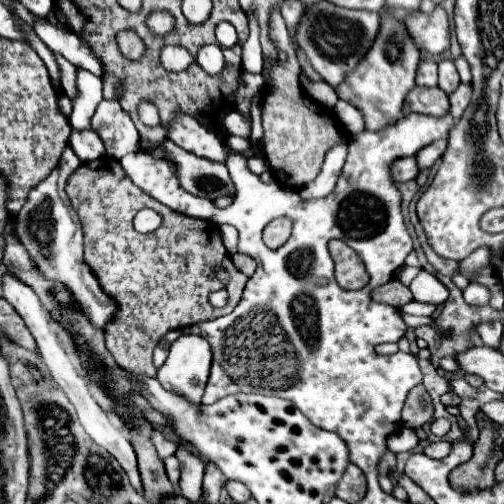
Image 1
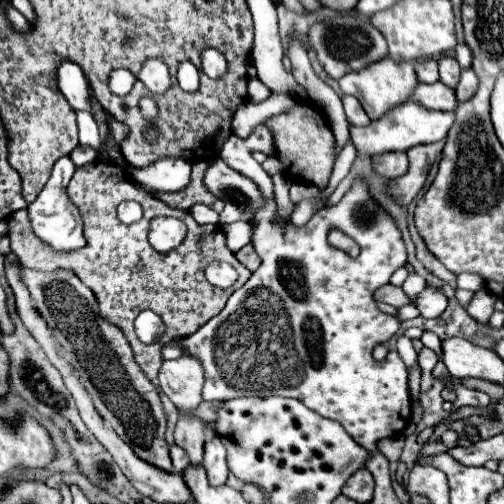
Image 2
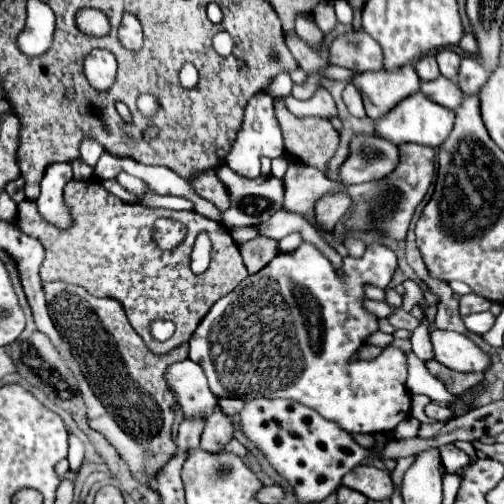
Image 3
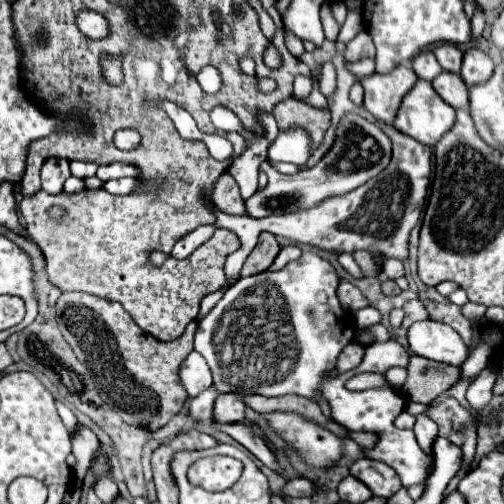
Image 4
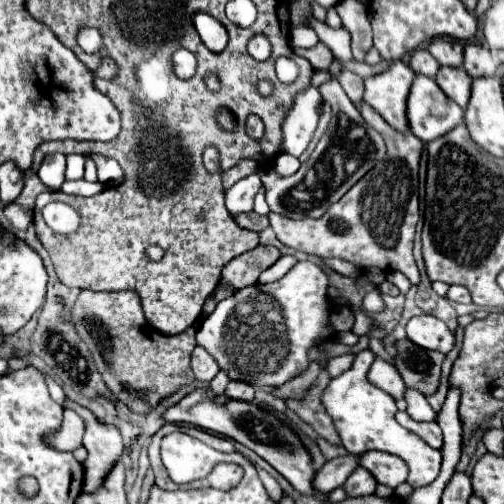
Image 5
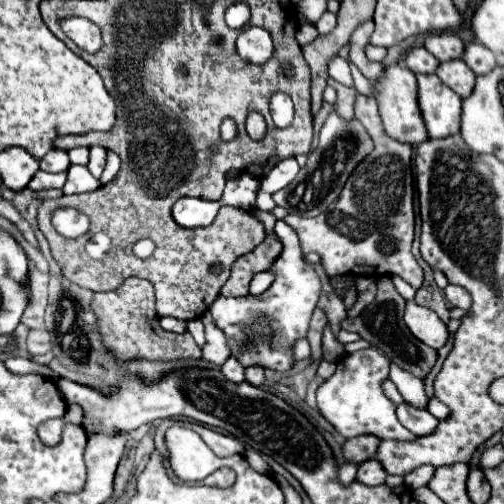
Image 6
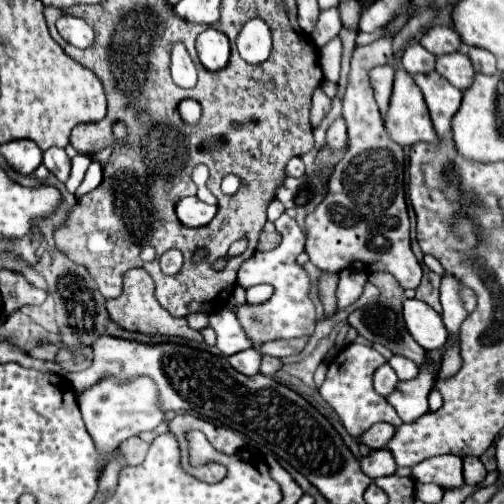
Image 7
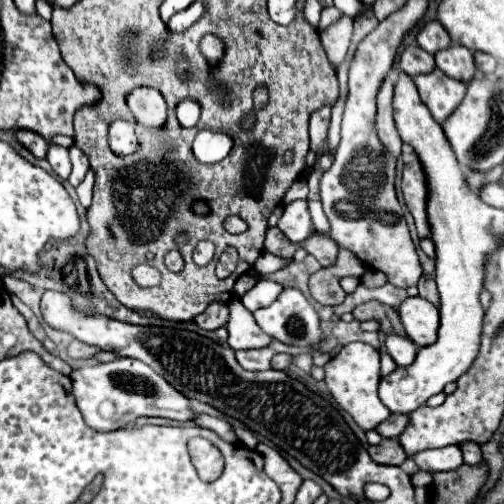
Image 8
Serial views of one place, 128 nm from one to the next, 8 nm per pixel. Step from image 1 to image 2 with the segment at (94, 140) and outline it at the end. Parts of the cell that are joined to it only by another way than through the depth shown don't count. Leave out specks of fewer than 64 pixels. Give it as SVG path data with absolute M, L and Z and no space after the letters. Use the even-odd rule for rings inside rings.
M76 146L76 150L70 154L70 158L72 158L74 166L80 168L80 166L94 162L98 158L98 152L94 148L88 148L88 146Z

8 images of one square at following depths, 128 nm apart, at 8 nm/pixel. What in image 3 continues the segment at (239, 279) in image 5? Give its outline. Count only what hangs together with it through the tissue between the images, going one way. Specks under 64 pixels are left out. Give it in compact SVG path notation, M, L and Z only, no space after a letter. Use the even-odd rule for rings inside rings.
M214 170L200 174L198 180L194 178L194 180L192 180L192 186L196 188L196 192L198 192L202 198L210 200L210 202L212 202L214 206L218 206L220 210L230 208L230 196L228 196L228 190L220 184L220 178L216 176ZM260 236L260 238L252 240L250 244L242 244L240 254L244 258L248 272L256 274L256 272L260 272L260 268L264 268L278 254L278 240Z

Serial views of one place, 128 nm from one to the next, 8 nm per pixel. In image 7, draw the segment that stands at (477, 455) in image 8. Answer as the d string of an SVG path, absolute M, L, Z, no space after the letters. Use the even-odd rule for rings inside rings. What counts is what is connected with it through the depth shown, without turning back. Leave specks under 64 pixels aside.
M466 456L464 458L464 482L466 484L478 484L486 476L486 468L476 456Z

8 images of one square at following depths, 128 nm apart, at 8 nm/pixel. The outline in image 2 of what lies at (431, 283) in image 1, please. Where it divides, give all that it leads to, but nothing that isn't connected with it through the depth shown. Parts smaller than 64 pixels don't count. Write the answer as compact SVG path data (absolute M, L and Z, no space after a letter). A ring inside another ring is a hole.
M426 286L426 290L418 298L418 310L424 318L440 316L446 306L448 306L447 297L440 290L434 290L430 286Z

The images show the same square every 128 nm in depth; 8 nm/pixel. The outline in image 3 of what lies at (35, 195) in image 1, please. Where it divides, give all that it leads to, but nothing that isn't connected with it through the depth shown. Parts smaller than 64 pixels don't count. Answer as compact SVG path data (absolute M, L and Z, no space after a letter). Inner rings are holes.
M50 164L46 168L46 174L42 178L42 192L36 200L38 210L44 220L56 224L58 228L70 226L70 214L68 208L62 202L62 190L68 180L72 180L72 166L70 164Z

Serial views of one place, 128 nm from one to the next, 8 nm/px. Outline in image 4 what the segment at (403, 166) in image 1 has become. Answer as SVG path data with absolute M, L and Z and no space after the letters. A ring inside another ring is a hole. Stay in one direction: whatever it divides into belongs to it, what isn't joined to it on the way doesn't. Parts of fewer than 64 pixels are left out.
M348 112L342 116L336 128L336 140L332 148L320 158L316 166L306 168L298 174L286 176L286 174L280 174L270 162L262 164L260 170L266 172L268 186L262 192L256 192L250 200L246 200L248 216L264 218L270 214L292 214L292 212L314 208L326 198L342 196L362 186L366 180L382 172L388 166L388 162L390 162L390 138L374 122L368 122L354 112Z

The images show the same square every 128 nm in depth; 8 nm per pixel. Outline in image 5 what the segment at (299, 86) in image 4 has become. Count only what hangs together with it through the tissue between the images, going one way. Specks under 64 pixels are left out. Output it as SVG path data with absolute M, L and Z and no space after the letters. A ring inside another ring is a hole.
M310 86L308 90L296 96L294 106L286 114L286 120L282 126L282 136L284 136L282 152L288 152L298 158L306 150L318 124L320 104L322 104L322 96L314 86Z

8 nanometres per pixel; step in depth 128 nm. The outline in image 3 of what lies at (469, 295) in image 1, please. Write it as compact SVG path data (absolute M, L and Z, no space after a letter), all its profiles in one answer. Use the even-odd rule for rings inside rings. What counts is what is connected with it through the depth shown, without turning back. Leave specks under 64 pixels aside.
M478 312L478 314L470 314L470 316L464 316L464 322L466 322L466 328L478 336L484 336L492 324L494 324L494 316L492 312Z

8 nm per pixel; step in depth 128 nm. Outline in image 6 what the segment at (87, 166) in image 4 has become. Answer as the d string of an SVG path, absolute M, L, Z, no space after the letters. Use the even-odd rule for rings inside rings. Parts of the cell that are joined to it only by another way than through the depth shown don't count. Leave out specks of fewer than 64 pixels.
M38 170L34 178L28 182L28 188L32 190L48 190L48 188L62 188L66 182L66 172L64 174L48 174L44 170Z

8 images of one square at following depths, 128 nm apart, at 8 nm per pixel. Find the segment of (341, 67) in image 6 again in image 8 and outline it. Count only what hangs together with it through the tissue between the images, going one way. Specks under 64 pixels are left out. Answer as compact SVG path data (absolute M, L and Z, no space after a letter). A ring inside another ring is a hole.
M342 14L338 22L330 24L322 34L322 46L330 58L330 62L334 66L340 66L344 62L348 44L350 44L350 36L352 36L352 18Z

